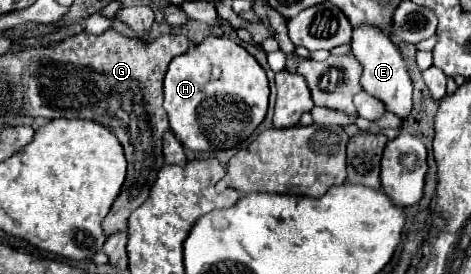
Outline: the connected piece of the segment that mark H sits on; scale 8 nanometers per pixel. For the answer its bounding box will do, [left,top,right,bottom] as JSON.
[165,36,269,152]

